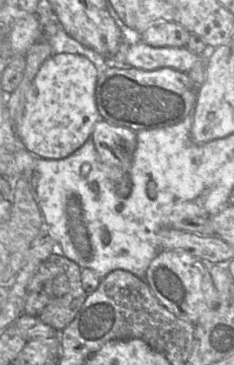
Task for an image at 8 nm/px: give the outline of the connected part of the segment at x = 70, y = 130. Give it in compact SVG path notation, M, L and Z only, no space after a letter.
M53 54L42 64L26 93L24 114L16 126L17 136L30 153L44 159L64 159L91 138L93 128L100 120L95 98L98 77L96 66L78 54Z

